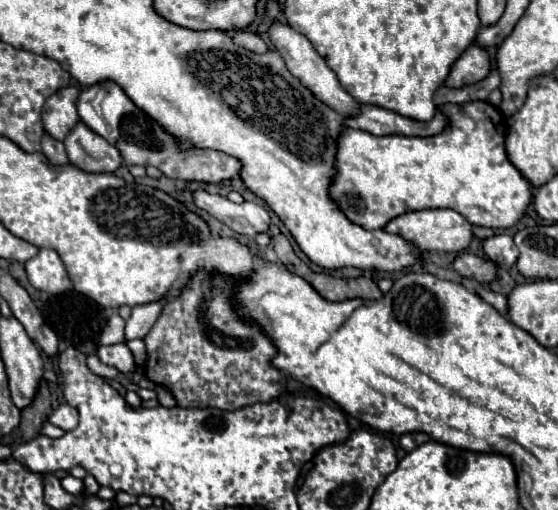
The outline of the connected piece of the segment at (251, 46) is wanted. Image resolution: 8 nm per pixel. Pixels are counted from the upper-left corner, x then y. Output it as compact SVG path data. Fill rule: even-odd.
M238 31L238 33L234 33L234 35L232 35L232 41L234 41L236 45L240 45L240 47L244 47L244 49L252 51L252 53L266 53L266 51L268 51L266 43L264 43L264 41L262 41L262 37L260 37L260 35L256 35L256 33Z

